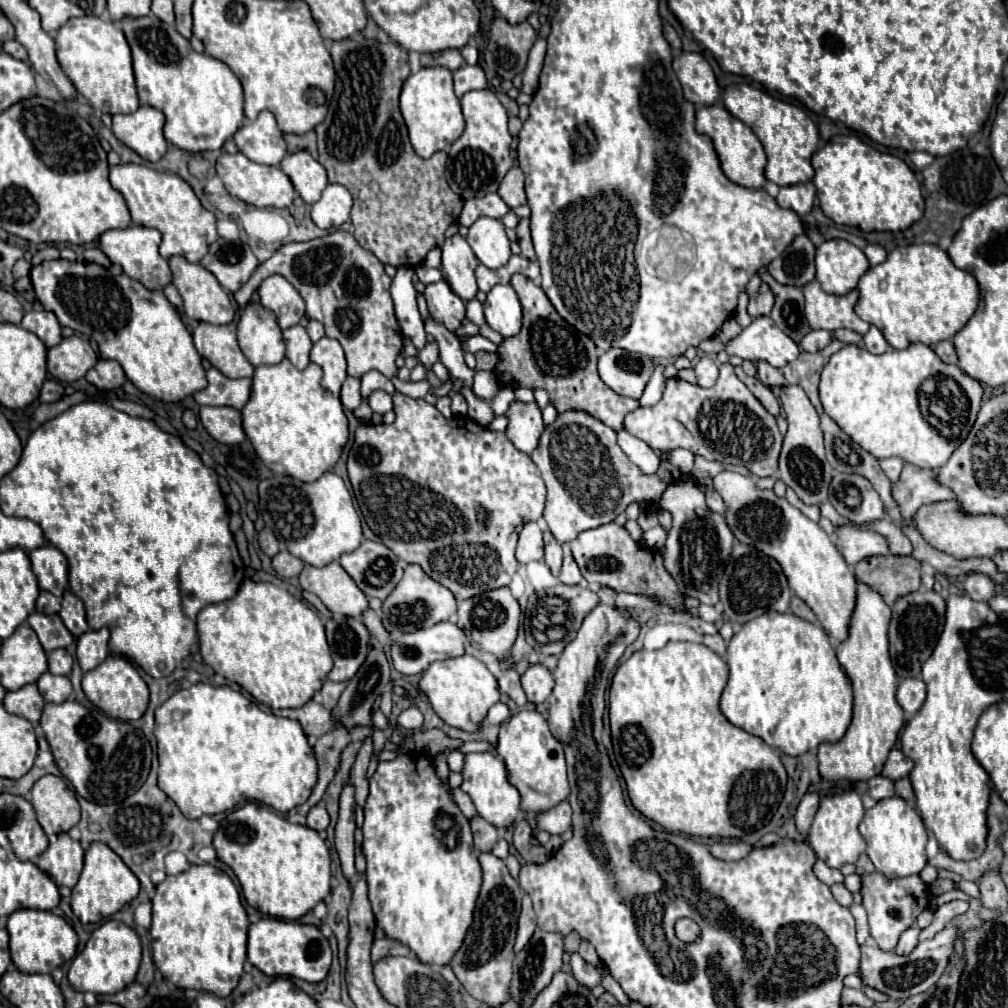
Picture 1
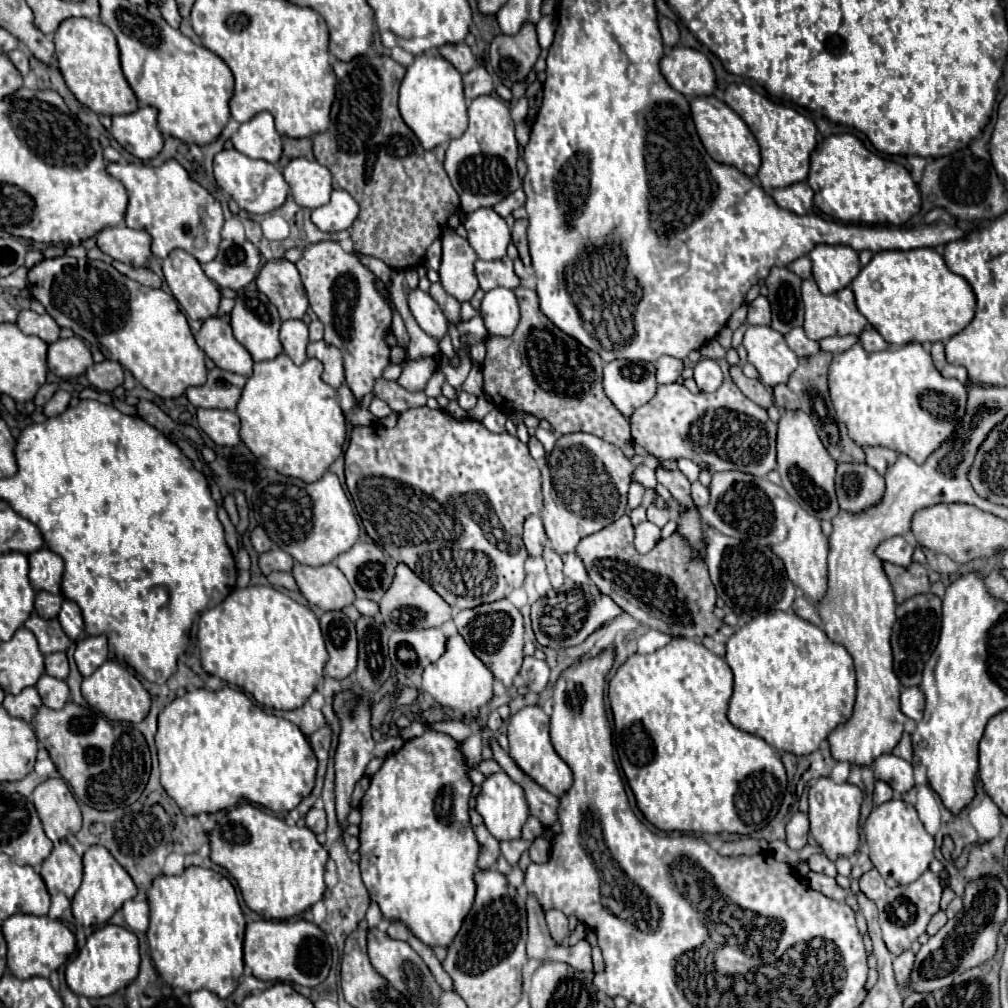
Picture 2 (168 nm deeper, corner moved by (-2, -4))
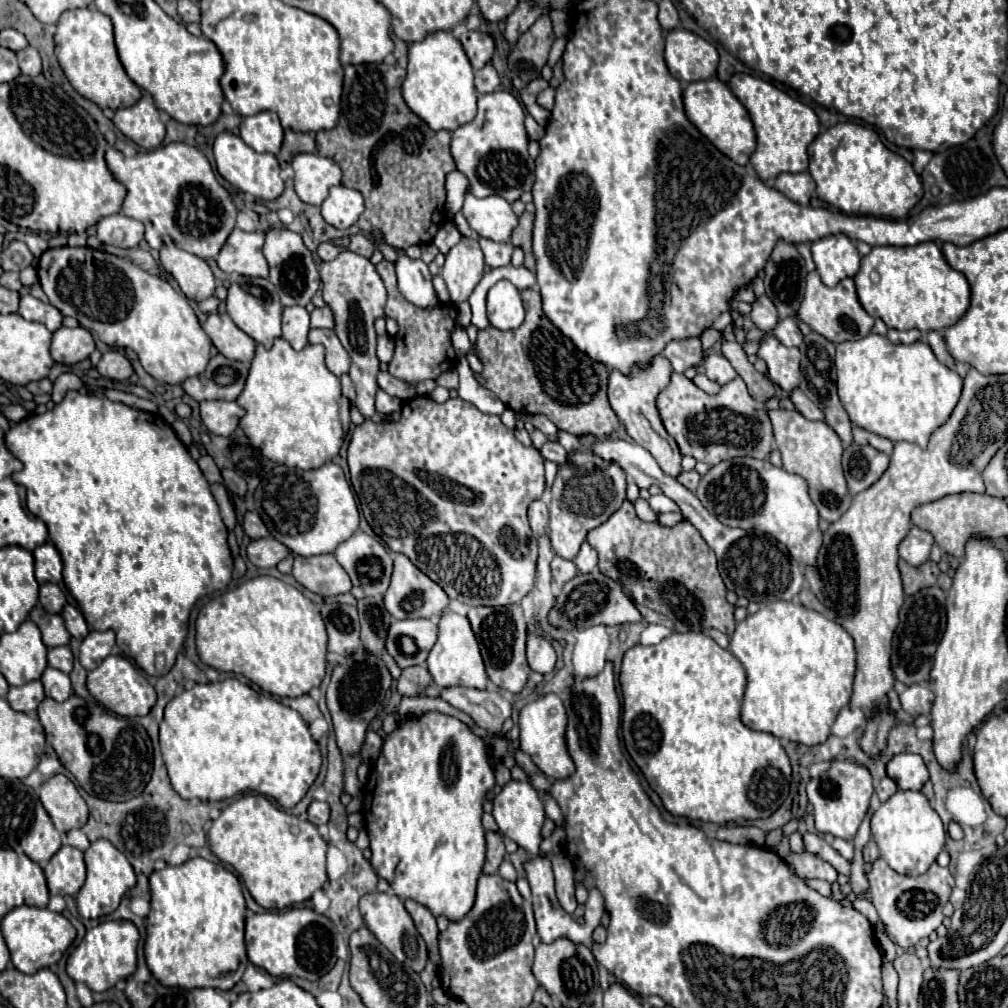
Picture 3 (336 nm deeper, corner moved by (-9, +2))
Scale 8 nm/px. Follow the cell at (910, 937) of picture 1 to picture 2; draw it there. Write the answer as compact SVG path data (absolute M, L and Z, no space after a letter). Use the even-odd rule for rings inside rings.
M905 950L903 954L899 954L899 956L893 960L895 978L897 978L897 984L899 984L903 990L907 990L907 982L909 982L909 972L911 972L913 960L915 960L913 950Z

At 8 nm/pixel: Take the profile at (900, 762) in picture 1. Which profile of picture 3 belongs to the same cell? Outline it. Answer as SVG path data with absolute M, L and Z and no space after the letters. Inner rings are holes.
M896 754L888 762L886 770L900 790L922 790L928 782L926 764L918 754Z

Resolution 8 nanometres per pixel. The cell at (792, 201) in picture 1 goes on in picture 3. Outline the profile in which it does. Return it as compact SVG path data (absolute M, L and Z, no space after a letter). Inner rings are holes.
M808 172L780 174L776 178L774 188L778 188L778 192L782 192L792 202L802 204L802 206L808 206L810 204L810 196L816 190L816 182L812 180L812 176Z

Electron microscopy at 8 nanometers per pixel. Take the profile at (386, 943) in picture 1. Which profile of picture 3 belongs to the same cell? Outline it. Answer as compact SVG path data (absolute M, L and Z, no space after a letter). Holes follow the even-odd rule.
M410 898L404 900L404 904L406 904L406 910L410 912L420 936L424 938L424 942L428 946L428 954L430 954L432 962L438 966L440 964L440 956L438 956L438 928L436 928L434 914L426 906L422 906L422 904L418 904L418 902L410 900Z

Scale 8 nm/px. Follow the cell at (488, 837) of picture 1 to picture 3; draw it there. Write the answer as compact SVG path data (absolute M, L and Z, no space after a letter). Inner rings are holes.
M486 832L486 862L484 862L484 874L496 874L498 866L502 864L506 850L504 850L504 842L500 838L498 832Z

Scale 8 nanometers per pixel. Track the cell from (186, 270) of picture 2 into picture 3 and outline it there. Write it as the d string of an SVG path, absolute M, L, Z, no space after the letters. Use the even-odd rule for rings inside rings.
M164 244L160 248L160 264L174 276L188 300L200 302L214 294L216 278L206 260L184 252L174 244Z

